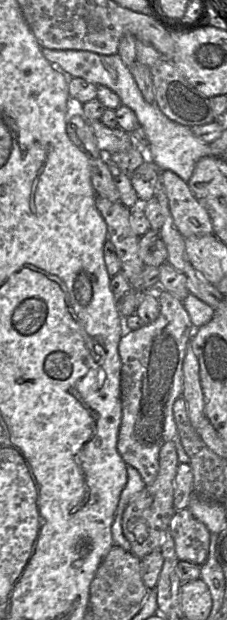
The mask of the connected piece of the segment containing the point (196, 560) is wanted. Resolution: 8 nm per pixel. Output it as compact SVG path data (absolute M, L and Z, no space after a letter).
M189 508L177 511L171 519L169 531L174 539L179 561L203 565L208 557L210 531L197 520Z

